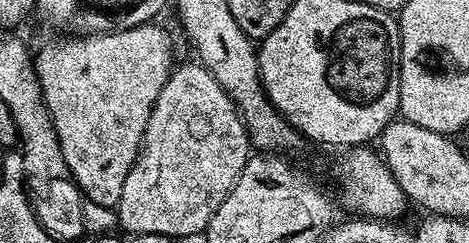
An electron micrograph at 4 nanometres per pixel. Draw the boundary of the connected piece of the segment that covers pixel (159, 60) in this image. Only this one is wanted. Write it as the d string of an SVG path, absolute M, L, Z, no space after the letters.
M151 22L125 31L56 37L60 39L50 40L34 55L36 76L62 145L62 157L66 157L68 173L90 201L100 206L115 208L120 202L126 173L130 173L140 155L154 101L158 101L158 93L162 93L162 85L166 85L174 67L172 45L163 29L156 26L155 22Z

